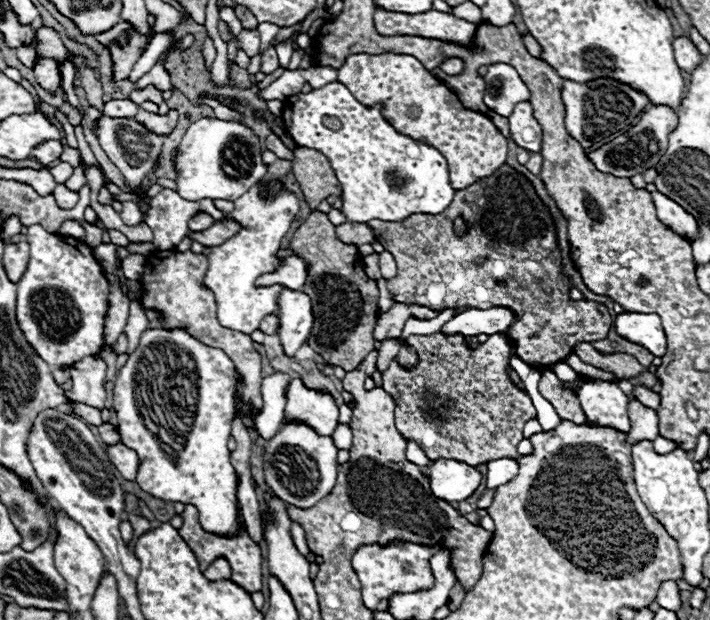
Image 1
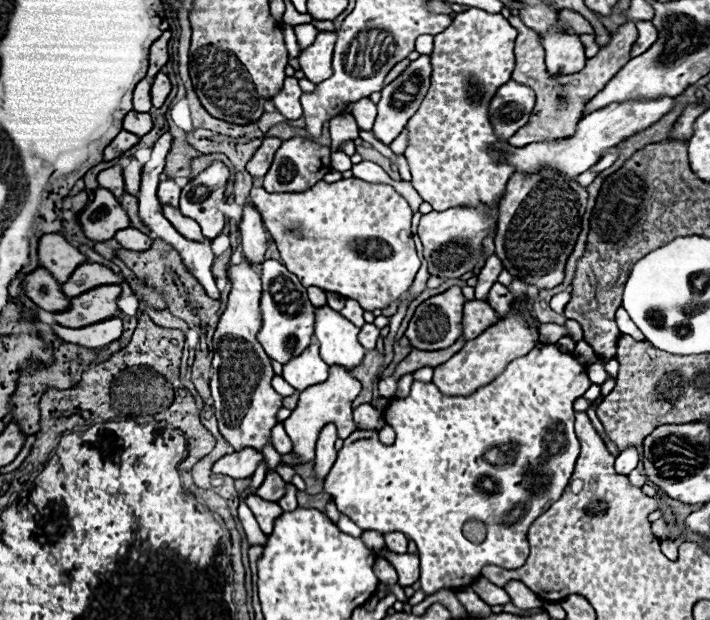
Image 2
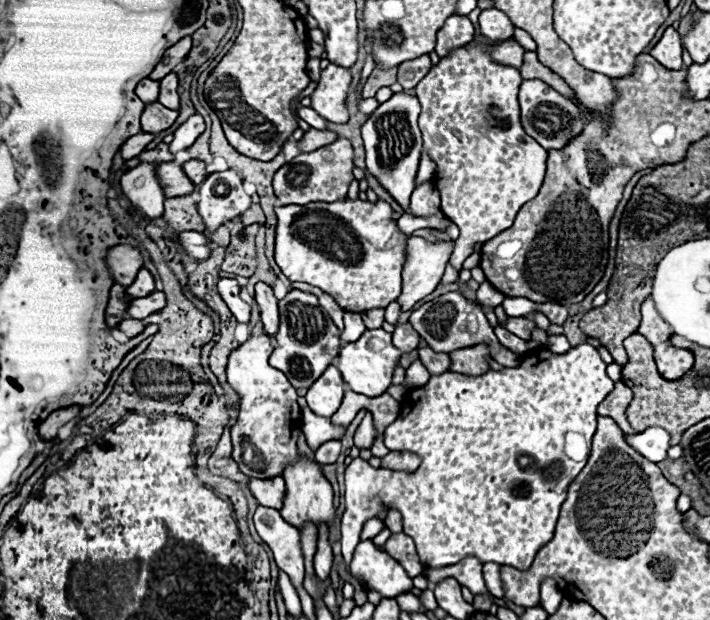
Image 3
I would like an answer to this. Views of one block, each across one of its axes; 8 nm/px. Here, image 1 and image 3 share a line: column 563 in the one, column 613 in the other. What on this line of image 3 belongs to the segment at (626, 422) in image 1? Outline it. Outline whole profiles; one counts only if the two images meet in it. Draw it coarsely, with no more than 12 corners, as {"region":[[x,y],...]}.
{"region":[[590,344],[444,372],[344,470],[346,566],[398,510],[428,568],[528,570],[614,382]]}

